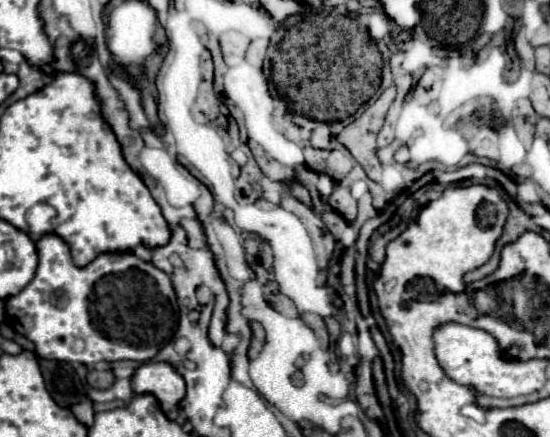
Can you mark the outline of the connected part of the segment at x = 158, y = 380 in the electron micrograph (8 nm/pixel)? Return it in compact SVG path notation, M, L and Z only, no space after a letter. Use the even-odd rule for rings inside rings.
M142 363L132 375L134 395L154 393L170 421L178 417L178 403L184 397L184 379L170 363Z

